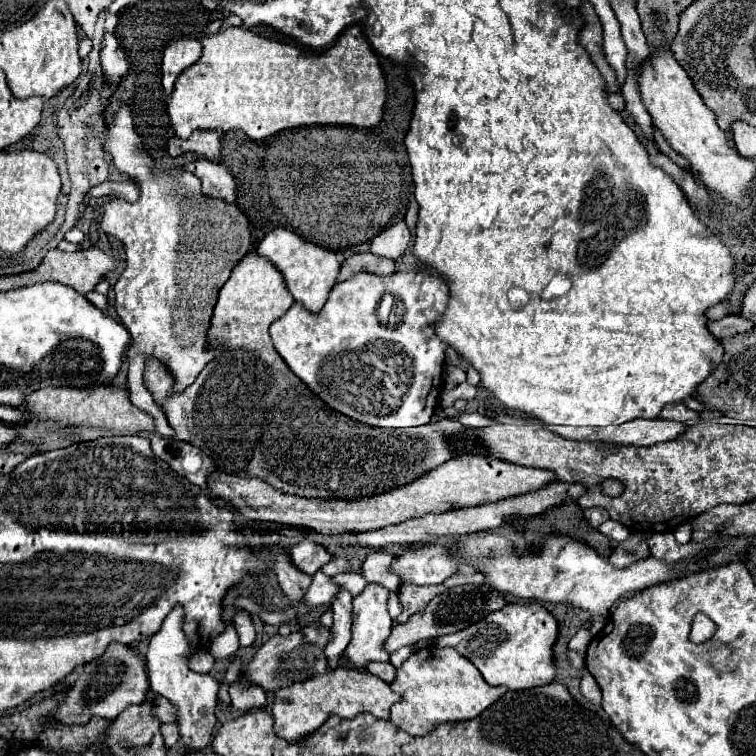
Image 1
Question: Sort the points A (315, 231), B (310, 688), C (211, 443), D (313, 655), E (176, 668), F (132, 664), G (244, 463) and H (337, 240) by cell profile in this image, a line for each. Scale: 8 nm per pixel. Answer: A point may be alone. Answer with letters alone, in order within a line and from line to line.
A H
B
C G
D
E
F

